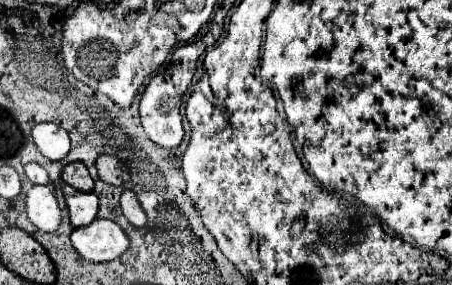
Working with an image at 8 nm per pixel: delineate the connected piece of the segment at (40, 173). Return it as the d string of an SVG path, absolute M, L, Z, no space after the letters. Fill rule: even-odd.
M28 163L28 165L26 165L26 175L28 175L28 179L30 179L34 185L48 185L48 183L50 183L46 169L44 169L42 165L38 165L38 163Z

